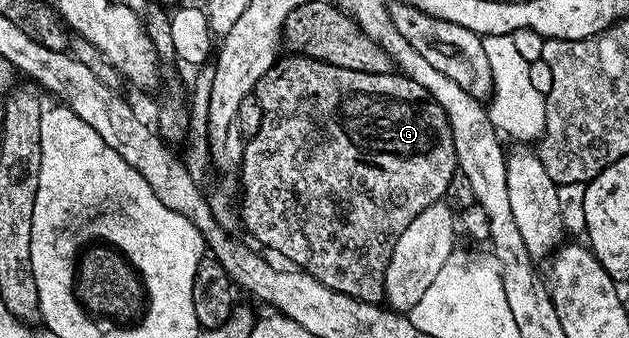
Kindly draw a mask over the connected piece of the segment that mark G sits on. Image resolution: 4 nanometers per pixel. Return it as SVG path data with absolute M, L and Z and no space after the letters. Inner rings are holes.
M299 54L277 59L254 95L262 106L262 126L258 134L247 137L238 173L244 191L244 201L238 204L242 228L244 224L258 243L285 256L289 265L310 273L330 290L380 304L394 242L426 206L443 201L446 186L458 171L446 110L406 75L346 70ZM264 196L280 212L264 216Z

